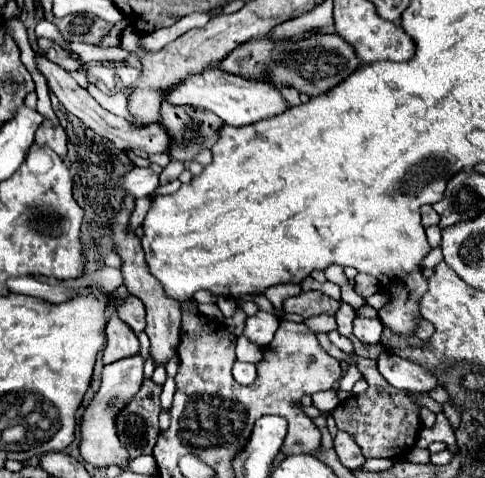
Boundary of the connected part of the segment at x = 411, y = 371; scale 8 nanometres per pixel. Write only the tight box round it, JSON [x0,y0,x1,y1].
[378,352,436,392]

